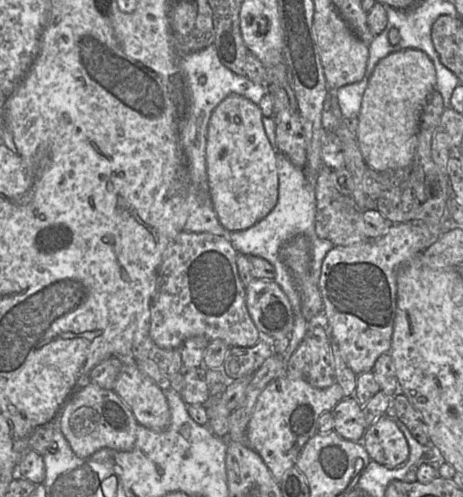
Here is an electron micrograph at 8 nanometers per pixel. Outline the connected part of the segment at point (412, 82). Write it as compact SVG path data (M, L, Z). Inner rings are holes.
M417 49L393 52L375 66L362 97L358 115L357 144L365 164L377 172L400 169L410 164L416 148L419 117L427 97L435 90L436 70L428 55Z

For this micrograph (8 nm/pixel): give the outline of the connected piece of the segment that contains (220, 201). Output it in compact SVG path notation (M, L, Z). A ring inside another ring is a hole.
M233 93L218 104L209 120L206 144L209 194L219 222L228 231L250 228L266 217L278 201L277 149L271 146L262 119L258 104Z

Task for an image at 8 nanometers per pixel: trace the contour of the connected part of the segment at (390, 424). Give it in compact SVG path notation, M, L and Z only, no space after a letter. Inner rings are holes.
M383 415L366 428L362 438L371 460L394 469L409 457L409 445L396 422L388 415Z

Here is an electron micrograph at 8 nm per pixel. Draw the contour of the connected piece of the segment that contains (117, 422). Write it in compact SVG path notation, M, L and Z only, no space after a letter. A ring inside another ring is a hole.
M87 384L75 392L57 419L57 424L73 452L81 458L89 457L101 449L131 451L138 426L132 411L119 395L96 384Z

